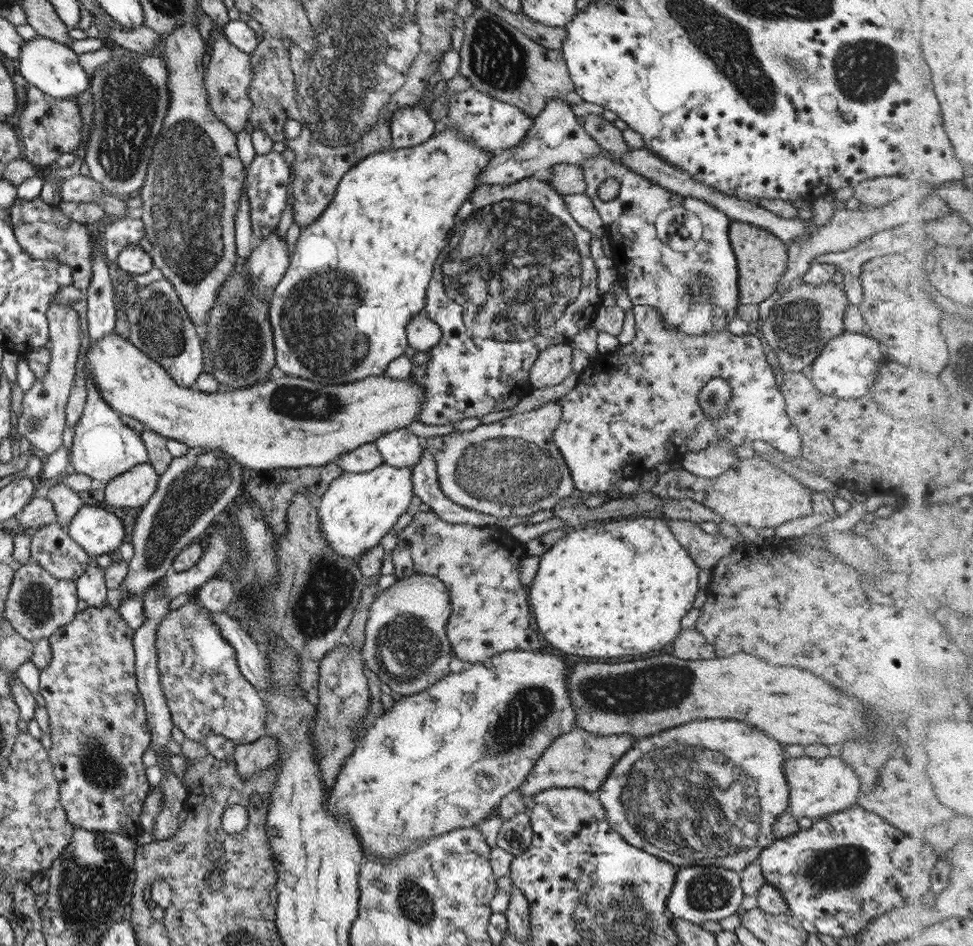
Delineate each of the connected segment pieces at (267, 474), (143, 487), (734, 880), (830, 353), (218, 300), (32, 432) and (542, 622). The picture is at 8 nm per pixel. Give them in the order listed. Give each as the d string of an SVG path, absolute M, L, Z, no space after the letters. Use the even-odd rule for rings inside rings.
M334 461L324 464L324 466L303 468L277 468L263 470L261 472L246 472L244 478L244 493L254 498L256 505L262 510L262 519L276 532L276 536L282 535L286 531L287 507L290 505L292 496L305 489L311 498L318 500L324 493L327 485L335 478L339 477L343 471Z
M149 463L129 468L105 485L103 501L118 510L142 507L155 492L158 476Z
M715 866L680 867L675 873L675 882L666 898L666 912L673 919L693 924L707 920L719 920L740 912L743 894L740 888L739 873Z
M843 331L839 336L831 338L821 353L812 361L811 382L820 393L832 395L840 399L863 398L870 390L879 374L879 366L887 361L886 356L881 356L881 344L861 333ZM885 358L885 360L883 360Z
M238 258L236 265L227 280L220 286L215 297L214 305L208 312L205 324L205 332L202 336L202 350L207 350L211 356L211 373L213 380L219 386L227 385L233 389L244 389L253 385L258 385L267 381L269 372L275 364L275 354L273 347L273 332L268 321L268 300L261 300L254 290L250 290L244 274L242 274L242 264L244 259Z
M54 304L45 311L48 324L46 348L50 355L49 368L42 378L23 392L21 414L17 417L15 430L31 446L39 448L47 456L61 447L61 434L65 428L65 404L75 376L75 363L79 352L79 316L66 304Z
M634 516L603 525L567 529L567 533L539 558L533 582L528 584L531 614L545 640L565 654L587 658L637 656L659 650L677 636L679 620L689 612L697 594L698 566L675 540L667 523Z

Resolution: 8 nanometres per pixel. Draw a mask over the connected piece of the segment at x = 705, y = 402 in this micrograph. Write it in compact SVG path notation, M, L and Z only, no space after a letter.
M711 378L697 393L697 403L705 418L714 419L724 416L726 403L731 396L731 387L721 378Z

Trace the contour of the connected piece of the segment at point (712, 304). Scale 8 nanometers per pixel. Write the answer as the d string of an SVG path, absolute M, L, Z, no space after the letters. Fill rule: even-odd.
M600 154L586 156L579 166L586 184L584 193L590 198L593 208L600 216L604 230L607 230L612 256L610 259L617 273L617 281L625 289L631 304L651 306L657 314L660 314L664 326L676 328L679 332L687 335L705 335L705 332L725 329L729 320L736 316L735 308L739 305L738 270L728 239L728 223L731 220L710 204L700 201L698 198L682 197L680 194L665 190L662 186L653 184L621 163L613 162L607 156L600 156ZM611 178L619 182L615 200L601 201L597 197L597 186L603 180ZM681 203L687 204L687 207L703 224L703 238L701 238L703 244L687 254L663 250L665 244L657 238L654 225L657 212Z

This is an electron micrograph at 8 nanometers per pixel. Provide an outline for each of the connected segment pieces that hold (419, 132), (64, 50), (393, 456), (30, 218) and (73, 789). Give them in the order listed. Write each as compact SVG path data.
M418 105L396 110L389 118L391 148L407 148L428 140L433 133L433 121L428 111Z
M37 35L25 41L18 54L19 74L43 94L53 98L68 99L89 89L89 76L77 63L77 55L67 45Z
M405 429L386 432L373 443L382 456L382 461L397 469L413 469L420 459L423 447L421 438Z
M39 196L27 201L16 198L9 207L9 210L11 228L19 246L31 258L59 261L60 263L67 264L71 269L72 285L84 291L88 287L88 282L91 278L92 257L92 244L90 243L90 235L85 225L73 222L73 220L60 211L58 205L48 205Z
M87 606L83 612L79 612L65 626L60 626L53 634L48 636L48 643L51 651L49 664L38 671L38 693L43 697L43 704L48 713L48 728L51 746L48 748L48 760L52 766L54 779L58 784L58 795L61 806L65 812L68 822L75 829L87 831L106 831L133 839L140 834L140 814L144 804L144 798L150 789L145 779L145 766L141 763L141 756L147 750L150 743L150 734L146 723L146 710L142 696L136 687L136 676L134 671L134 650L132 647L132 634L134 630L124 626L119 614L107 606L95 608Z

